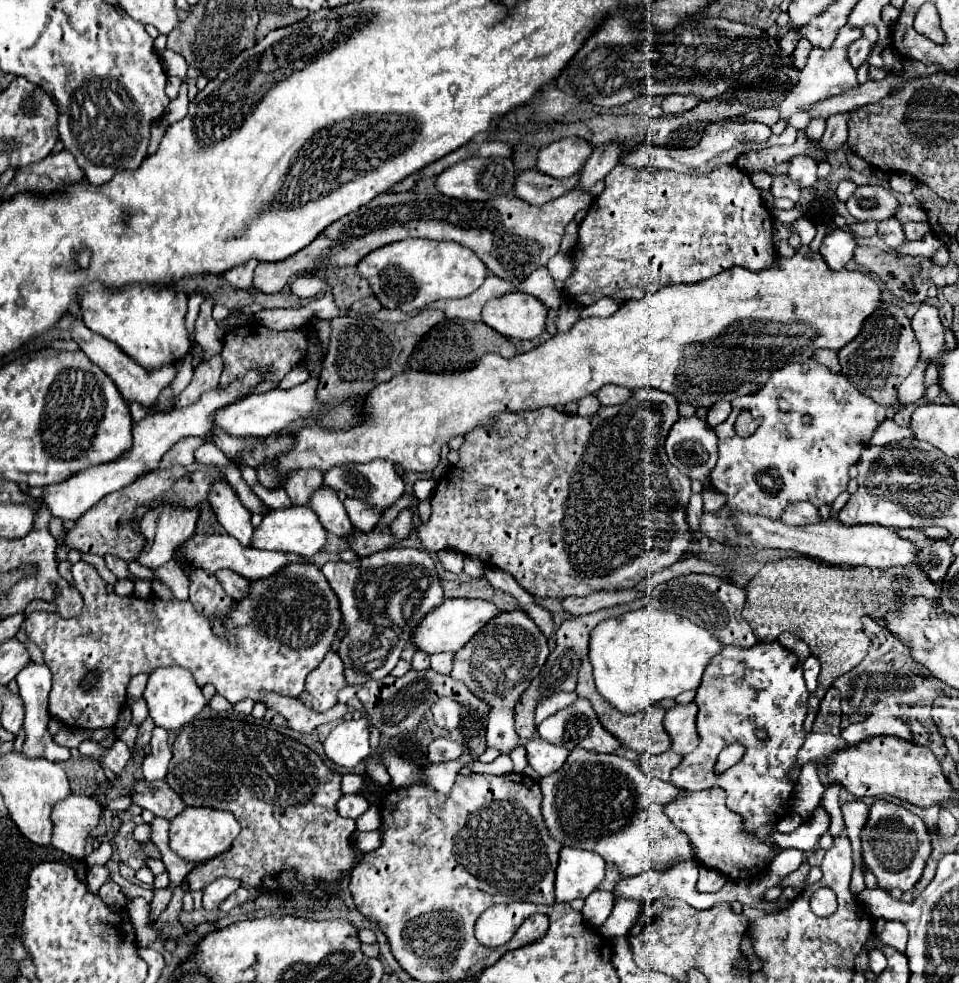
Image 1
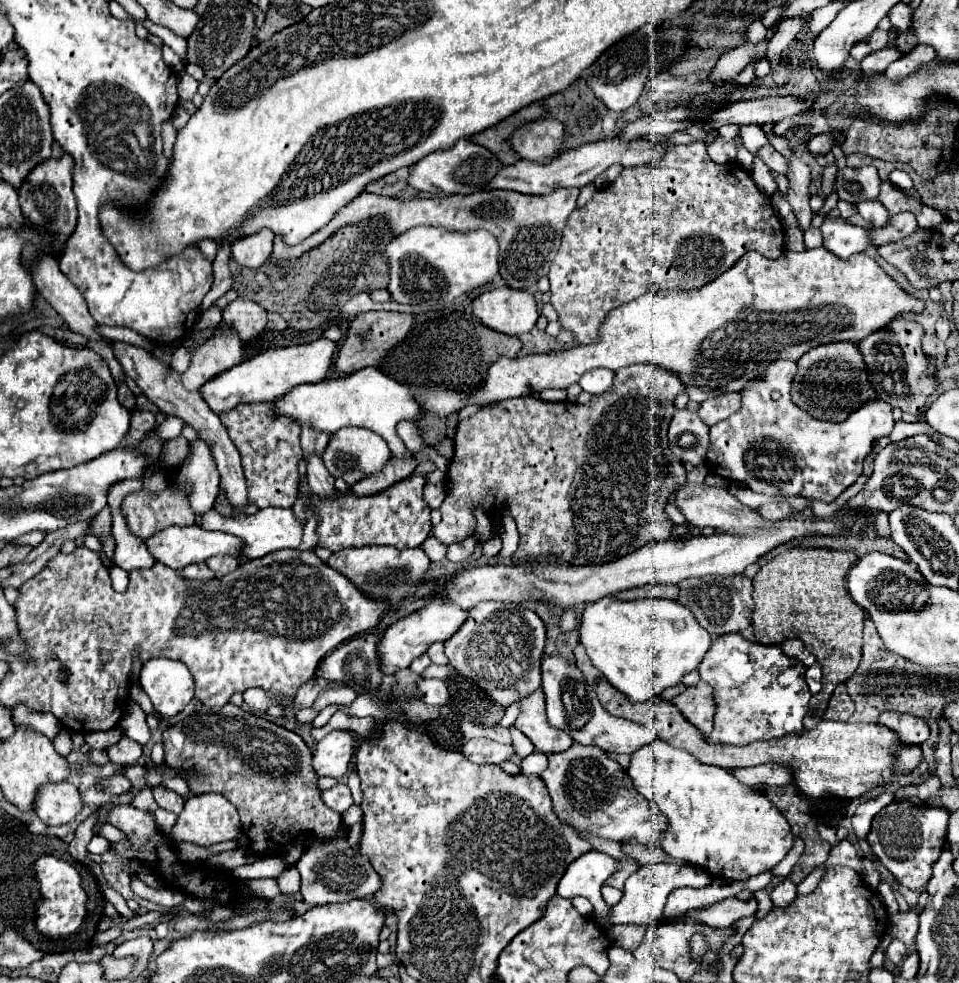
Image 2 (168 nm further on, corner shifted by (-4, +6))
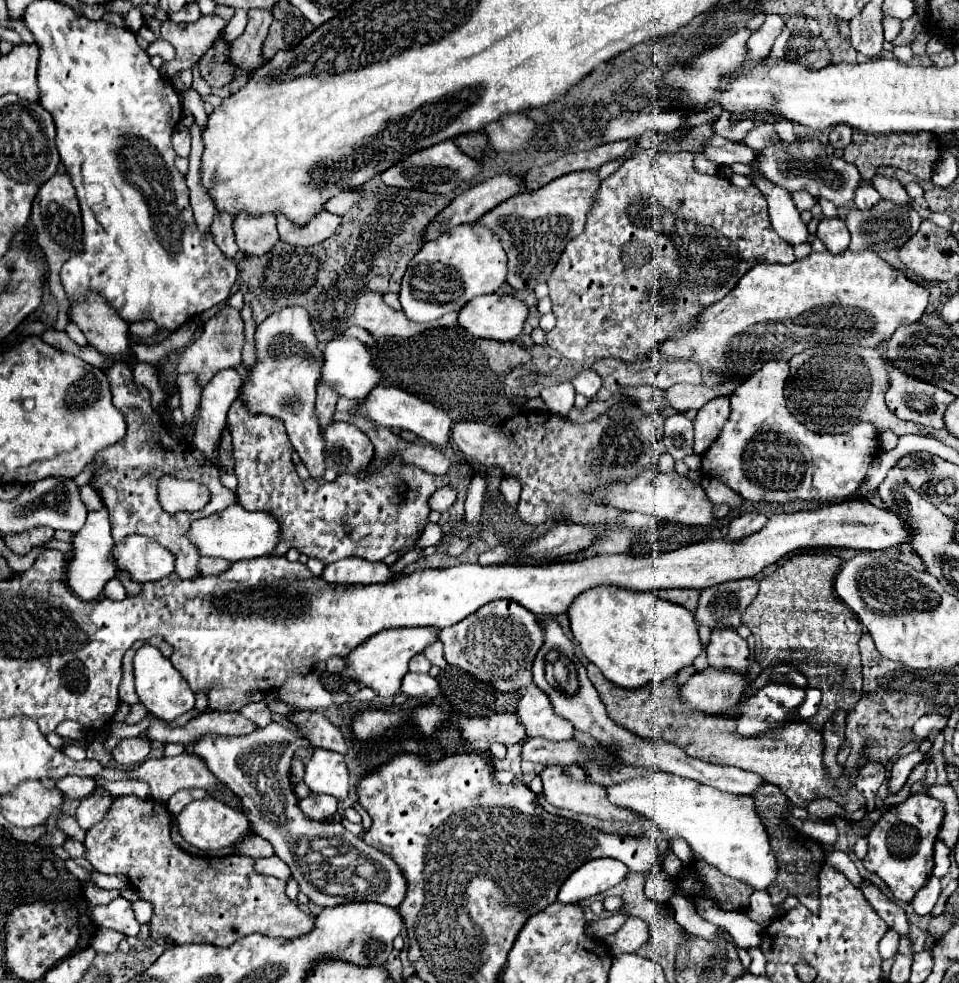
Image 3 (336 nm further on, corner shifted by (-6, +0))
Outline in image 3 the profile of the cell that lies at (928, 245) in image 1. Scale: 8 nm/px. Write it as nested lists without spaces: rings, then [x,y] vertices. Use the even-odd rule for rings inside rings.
[[[823,217],[817,225],[817,237],[827,245],[831,253],[841,253],[849,245],[849,231],[839,217]]]

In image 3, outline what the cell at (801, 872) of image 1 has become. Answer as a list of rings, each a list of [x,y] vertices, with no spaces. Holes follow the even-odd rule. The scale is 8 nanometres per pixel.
[[[629,917],[625,925],[605,939],[613,955],[619,953],[633,953],[649,939],[649,925],[639,917]]]

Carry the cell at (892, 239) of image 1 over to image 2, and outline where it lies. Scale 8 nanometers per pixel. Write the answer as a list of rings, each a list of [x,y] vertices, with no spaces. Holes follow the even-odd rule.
[[[877,199],[875,201],[861,201],[857,205],[857,211],[861,211],[863,219],[877,229],[883,229],[885,225],[889,225],[889,213]]]

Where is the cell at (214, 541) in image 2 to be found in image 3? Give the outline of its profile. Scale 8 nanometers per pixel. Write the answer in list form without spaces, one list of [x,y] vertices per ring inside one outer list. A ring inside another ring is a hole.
[[[131,535],[123,539],[123,543],[115,543],[111,559],[115,561],[117,571],[125,571],[135,583],[163,579],[175,569],[171,551],[143,535]]]

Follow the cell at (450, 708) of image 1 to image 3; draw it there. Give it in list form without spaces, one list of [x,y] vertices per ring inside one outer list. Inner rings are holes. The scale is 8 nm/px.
[[[407,673],[401,681],[401,691],[415,699],[431,701],[439,693],[439,685],[427,673]]]

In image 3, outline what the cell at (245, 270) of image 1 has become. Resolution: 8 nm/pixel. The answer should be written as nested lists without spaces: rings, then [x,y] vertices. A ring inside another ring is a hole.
[[[239,211],[233,231],[237,235],[237,245],[245,255],[263,255],[279,241],[275,215],[271,213],[251,215],[247,211]]]

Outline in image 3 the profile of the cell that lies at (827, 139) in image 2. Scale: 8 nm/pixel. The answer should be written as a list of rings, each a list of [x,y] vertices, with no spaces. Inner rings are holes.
[[[839,125],[839,127],[835,127],[835,129],[831,131],[831,135],[829,135],[829,143],[831,143],[835,149],[845,149],[845,147],[851,143],[851,135],[853,135],[851,127],[847,127],[847,125]]]

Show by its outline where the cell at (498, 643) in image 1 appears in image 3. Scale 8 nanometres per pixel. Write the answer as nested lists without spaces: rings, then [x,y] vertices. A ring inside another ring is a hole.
[[[497,599],[495,603],[479,607],[479,611],[463,619],[463,623],[441,629],[439,641],[445,645],[445,659],[449,665],[473,673],[477,679],[491,683],[503,693],[511,693],[533,683],[531,667],[543,643],[543,633],[531,611],[519,607],[519,603],[511,599]]]

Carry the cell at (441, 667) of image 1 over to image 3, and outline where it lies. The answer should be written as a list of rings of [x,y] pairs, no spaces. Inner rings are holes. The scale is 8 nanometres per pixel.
[[[439,641],[431,643],[429,647],[425,647],[423,655],[425,655],[433,665],[437,665],[437,667],[441,667],[441,669],[447,667],[447,661],[445,661],[445,657],[443,657],[443,645],[441,645]]]

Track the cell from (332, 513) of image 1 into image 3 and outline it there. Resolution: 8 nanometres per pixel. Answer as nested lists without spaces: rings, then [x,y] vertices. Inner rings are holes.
[[[287,307],[279,313],[271,313],[255,333],[257,363],[249,369],[247,381],[239,387],[239,399],[251,415],[271,415],[285,423],[289,441],[307,465],[311,477],[323,477],[323,451],[325,441],[321,437],[319,421],[315,419],[315,397],[319,375],[323,367],[323,353],[317,347],[317,337],[303,307]]]

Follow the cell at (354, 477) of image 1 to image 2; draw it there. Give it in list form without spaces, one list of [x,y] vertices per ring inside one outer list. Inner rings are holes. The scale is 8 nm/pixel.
[[[359,427],[339,429],[331,437],[331,441],[323,453],[323,463],[325,463],[327,471],[333,477],[341,477],[347,485],[355,485],[359,481],[359,477],[375,475],[375,473],[383,471],[383,467],[387,465],[389,459],[391,459],[391,453],[389,453],[385,439],[369,429],[359,429]]]

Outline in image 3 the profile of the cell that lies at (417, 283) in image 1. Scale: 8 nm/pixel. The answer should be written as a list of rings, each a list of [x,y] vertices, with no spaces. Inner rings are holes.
[[[465,223],[453,227],[441,237],[427,241],[421,251],[411,259],[403,283],[401,305],[403,313],[411,321],[435,321],[445,313],[459,311],[477,295],[489,295],[501,289],[507,279],[507,253],[499,243],[499,237],[479,223]]]

